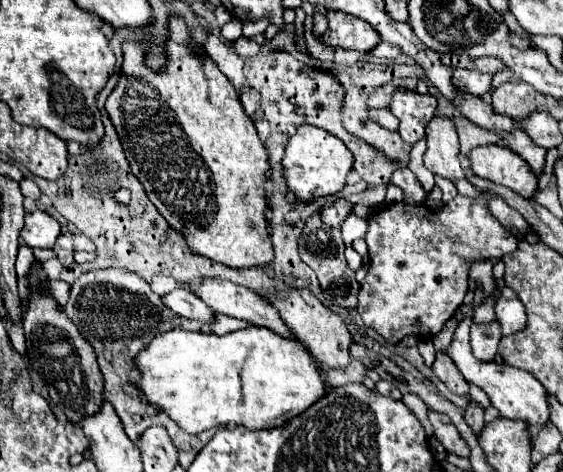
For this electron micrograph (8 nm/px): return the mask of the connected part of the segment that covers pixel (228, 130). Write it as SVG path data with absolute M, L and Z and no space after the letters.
M178 19L170 21L170 39L166 41L166 53L168 53L168 69L162 75L152 73L150 69L144 67L144 43L124 43L124 65L122 65L122 77L116 85L116 89L110 93L110 97L106 99L106 111L120 135L126 159L130 161L130 169L132 173L140 179L140 183L146 189L148 199L154 203L154 207L160 211L160 215L168 221L168 225L172 225L172 229L176 229L178 233L184 233L184 239L188 241L188 247L192 249L192 253L208 257L210 261L220 261L222 265L232 265L232 269L244 269L244 267L264 267L274 259L274 249L272 249L272 241L270 241L270 229L268 229L268 221L266 221L266 209L268 209L268 197L266 197L266 183L268 183L268 171L270 171L270 163L268 163L268 155L266 149L254 129L254 123L250 119L250 115L244 113L242 105L240 105L240 95L238 91L232 87L232 83L226 79L226 75L220 73L220 69L212 63L210 57L206 57L206 53L202 53L200 49L196 49L196 45L190 41L186 25Z

